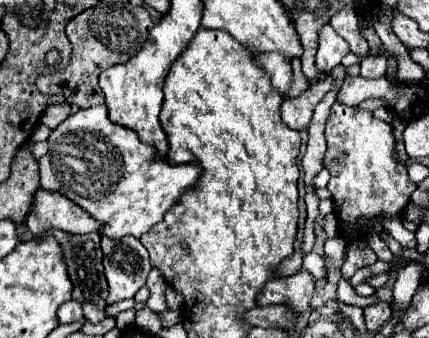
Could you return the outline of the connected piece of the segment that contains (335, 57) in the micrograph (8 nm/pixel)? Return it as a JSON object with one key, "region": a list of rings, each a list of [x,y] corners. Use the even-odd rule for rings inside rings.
{"region":[[[324,25],[318,33],[318,53],[316,65],[322,73],[330,73],[336,65],[340,65],[342,57],[350,53],[346,39],[342,39],[330,25]]]}

